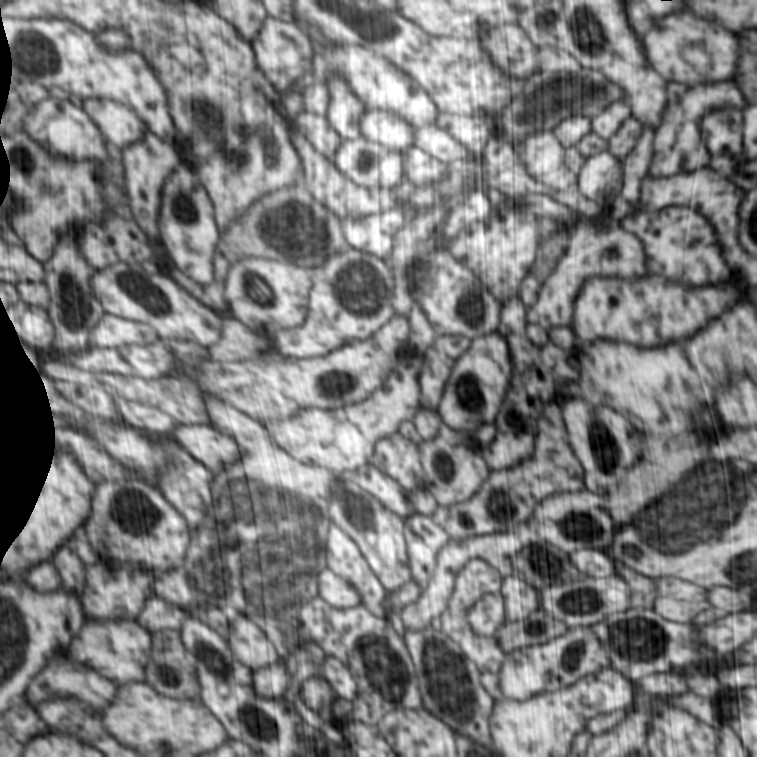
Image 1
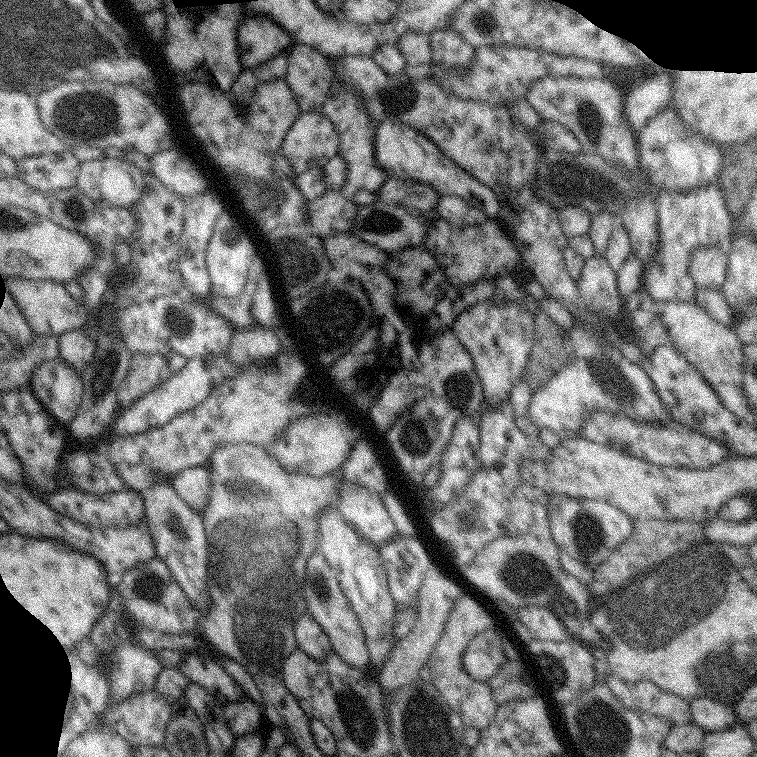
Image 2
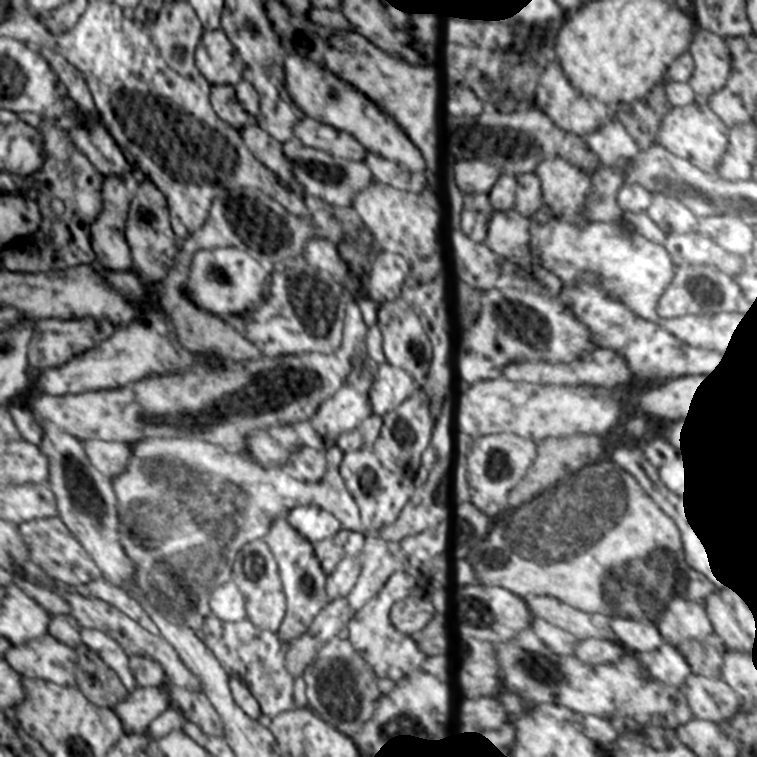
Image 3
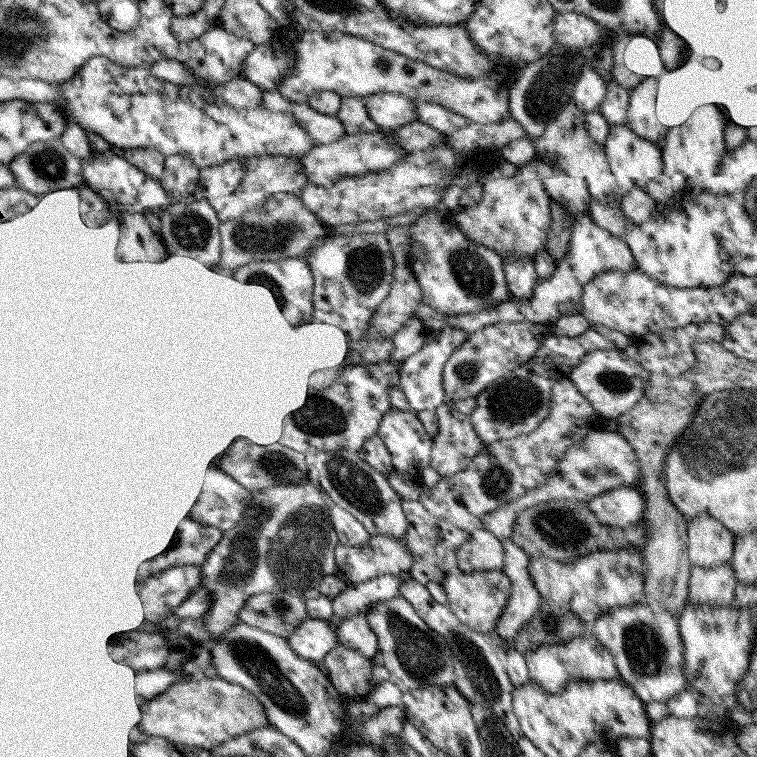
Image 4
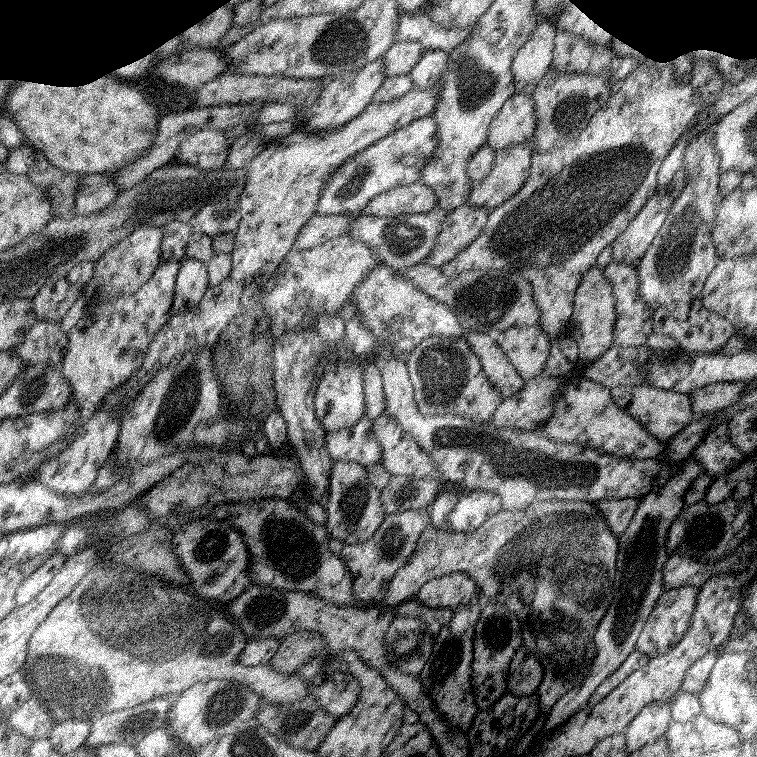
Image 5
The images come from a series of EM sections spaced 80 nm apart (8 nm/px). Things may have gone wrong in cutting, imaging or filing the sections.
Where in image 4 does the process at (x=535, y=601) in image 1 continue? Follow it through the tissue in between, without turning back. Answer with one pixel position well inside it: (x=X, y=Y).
(x=524, y=597)

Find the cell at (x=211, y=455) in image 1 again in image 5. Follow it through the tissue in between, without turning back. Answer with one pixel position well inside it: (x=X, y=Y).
(x=618, y=514)

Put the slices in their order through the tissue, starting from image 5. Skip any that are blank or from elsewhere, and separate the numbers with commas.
5, 3, 2, 1, 4

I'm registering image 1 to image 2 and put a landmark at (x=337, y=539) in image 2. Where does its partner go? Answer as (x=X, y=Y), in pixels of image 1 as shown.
(x=362, y=517)

